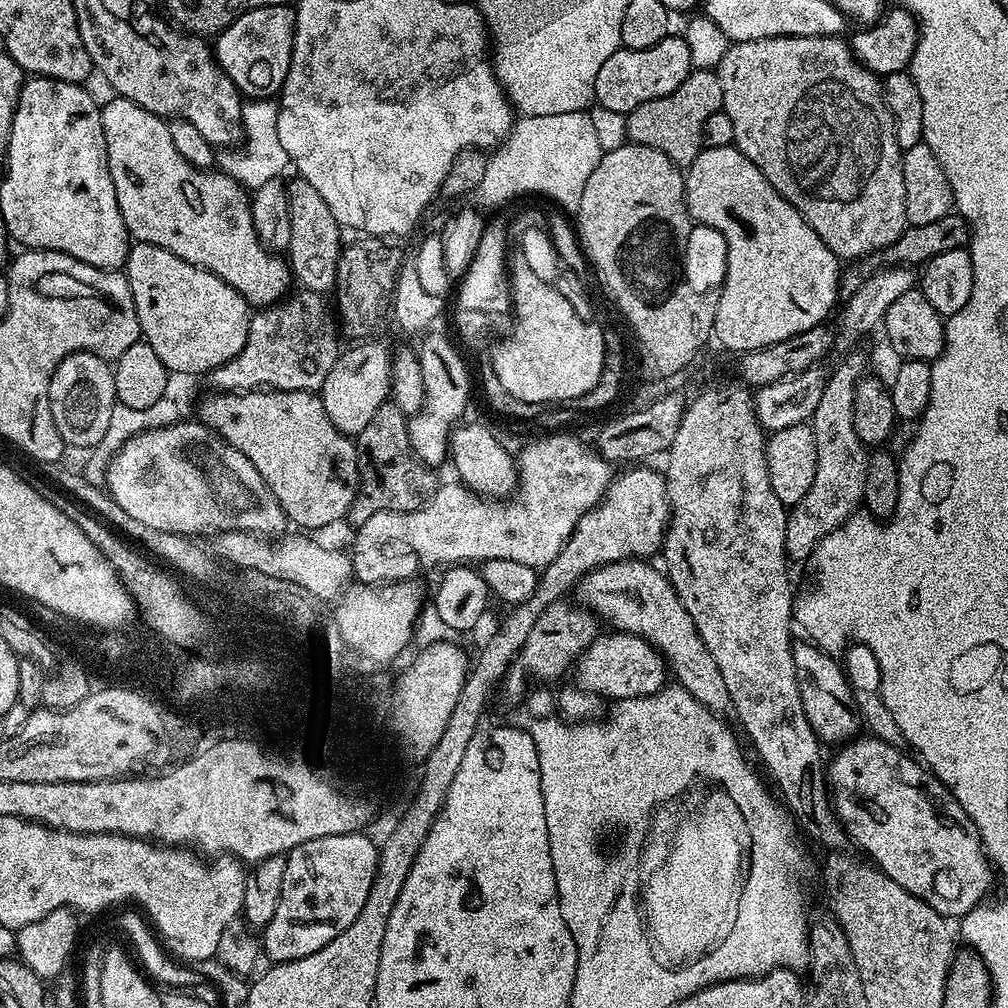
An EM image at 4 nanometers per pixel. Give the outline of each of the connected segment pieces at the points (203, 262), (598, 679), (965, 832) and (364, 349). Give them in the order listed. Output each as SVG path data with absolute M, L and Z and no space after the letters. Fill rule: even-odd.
M113 95L111 99L112 101L108 105L105 103L101 107L100 117L102 118L104 137L106 138L106 154L108 155L108 165L110 166L110 178L114 182L114 194L118 198L118 210L122 210L122 222L126 222L129 237L133 241L142 244L153 244L162 250L170 250L170 254L178 254L178 258L182 258L199 268L205 268L210 274L222 278L230 286L234 286L234 290L238 290L238 294L242 294L245 302L250 306L255 306L257 309L267 308L269 305L277 303L281 298L287 297L290 292L288 280L293 279L292 269L283 255L277 254L261 244L258 234L254 230L252 205L249 193L244 185L238 183L233 176L227 176L225 172L196 168L190 162L186 162L186 158L182 158L182 154L178 154L178 149L175 148L174 141L170 138L168 120L165 117L154 115L150 110L130 102L124 96Z
M609 631L597 636L585 652L574 661L575 683L584 692L593 692L595 696L608 702L652 696L665 687L664 680L670 676L666 661L655 648L645 640L625 632ZM608 699L608 700L607 700Z
M875 738L860 739L845 743L837 751L841 752L833 758L832 765L829 763L826 768L831 805L847 832L847 839L856 843L869 856L865 857L891 880L898 882L902 890L910 890L910 894L934 906L934 910L945 918L963 918L987 897L984 895L991 890L992 880L994 884L992 862L980 842L974 822L947 786L915 755Z
M372 342L357 343L357 348L345 347L318 391L322 406L326 406L330 422L334 422L339 432L353 438L369 425L370 418L386 403L392 391L393 353L388 352L384 344L370 343Z

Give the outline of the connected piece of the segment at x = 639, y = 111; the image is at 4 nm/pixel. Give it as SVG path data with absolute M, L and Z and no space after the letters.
M697 68L688 75L686 82L662 98L642 102L635 110L627 113L624 132L633 144L645 144L662 150L681 169L688 169L705 147L704 127L710 114L724 107L722 82L719 71L710 68Z

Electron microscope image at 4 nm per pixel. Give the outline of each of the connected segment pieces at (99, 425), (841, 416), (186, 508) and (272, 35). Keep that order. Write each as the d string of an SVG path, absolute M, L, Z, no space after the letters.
M88 352L70 354L54 370L49 384L49 402L54 424L65 445L95 449L106 434L111 410L117 404L109 361Z
M849 351L845 355L849 356L830 372L822 402L818 402L810 421L814 446L818 446L818 470L814 470L814 486L810 486L806 498L788 513L786 551L792 562L807 561L818 542L841 528L864 503L869 453L856 433L856 389L866 375L868 360L856 351Z
M177 422L164 428L139 432L126 441L107 463L106 488L111 498L143 525L191 538L211 537L225 532L250 532L254 536L276 536L286 525L282 506L262 482L262 476L244 454L238 454L205 424Z
M260 6L258 10L250 10L227 25L229 28L214 40L214 55L241 93L257 100L275 97L280 87L286 82L286 74L290 70L292 43L296 29L296 10L292 6Z

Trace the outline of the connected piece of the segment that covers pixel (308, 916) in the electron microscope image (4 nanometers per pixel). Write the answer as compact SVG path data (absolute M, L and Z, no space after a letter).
M358 831L314 838L310 842L302 842L287 853L286 875L282 877L282 898L278 898L278 910L274 918L270 918L270 922L262 929L262 952L265 957L269 956L269 961L284 964L287 960L306 958L306 954L322 950L326 942L338 938L342 930L356 921L362 906L366 906L366 898L376 877L378 859L377 841L364 835L368 834Z

